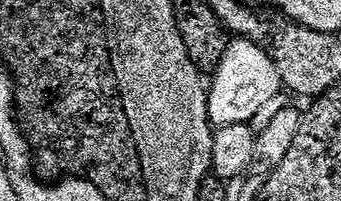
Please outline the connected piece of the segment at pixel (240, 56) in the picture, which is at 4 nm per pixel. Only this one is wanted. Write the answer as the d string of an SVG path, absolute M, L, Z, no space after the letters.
M232 39L220 55L211 77L207 93L207 113L216 129L234 124L250 125L253 114L257 114L257 110L261 110L265 102L281 92L277 66L264 48L258 48L248 40Z

